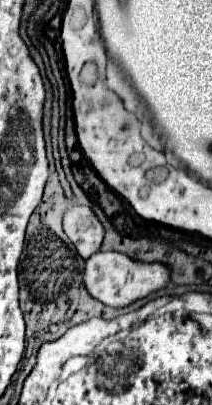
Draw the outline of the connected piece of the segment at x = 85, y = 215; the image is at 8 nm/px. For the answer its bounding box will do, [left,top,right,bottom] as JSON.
[64,205,104,257]

